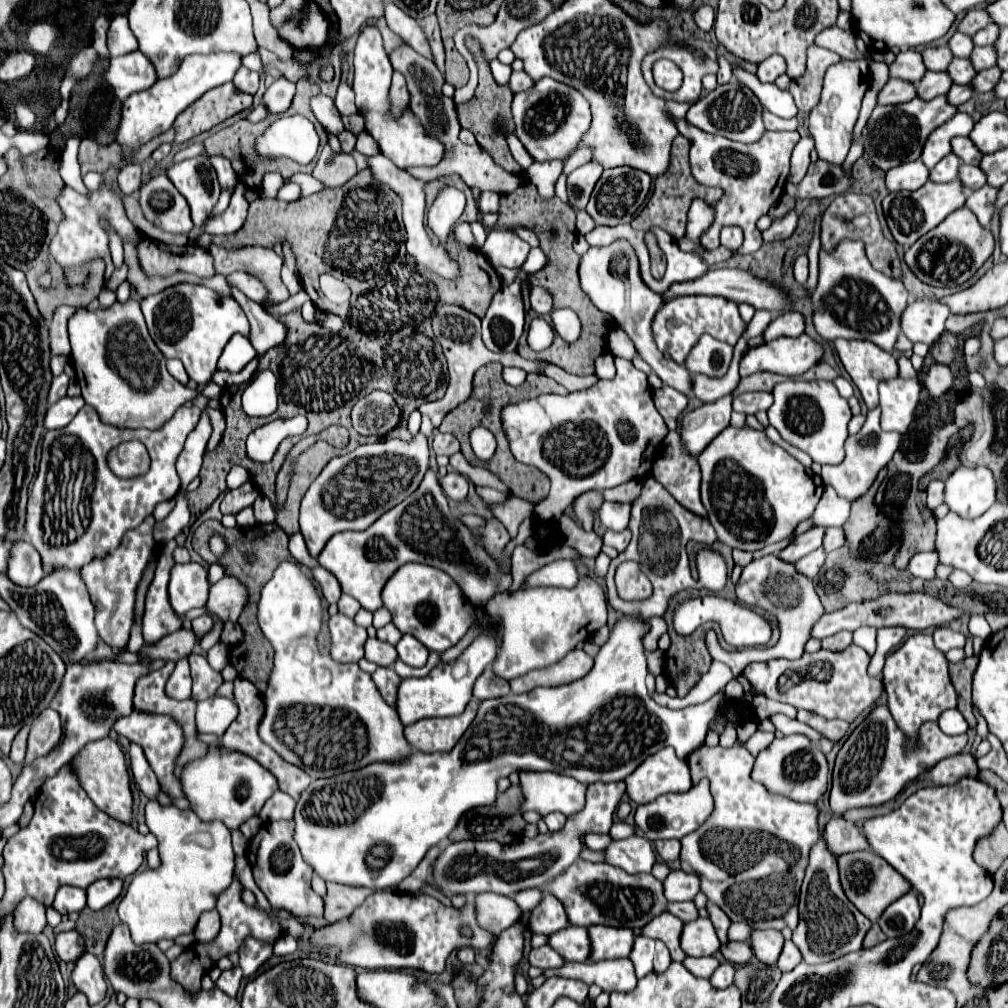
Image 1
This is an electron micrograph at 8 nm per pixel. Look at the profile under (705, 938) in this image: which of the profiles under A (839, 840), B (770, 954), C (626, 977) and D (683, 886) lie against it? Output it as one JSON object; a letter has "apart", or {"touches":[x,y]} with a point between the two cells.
{"A":"apart","B":"apart","C":"apart","D":"apart"}

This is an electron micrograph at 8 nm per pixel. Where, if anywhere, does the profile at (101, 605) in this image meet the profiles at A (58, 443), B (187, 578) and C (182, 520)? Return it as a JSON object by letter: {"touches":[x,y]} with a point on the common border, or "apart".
{"A":{"touches":[119,542]},"B":"apart","C":{"touches":[154,537]}}

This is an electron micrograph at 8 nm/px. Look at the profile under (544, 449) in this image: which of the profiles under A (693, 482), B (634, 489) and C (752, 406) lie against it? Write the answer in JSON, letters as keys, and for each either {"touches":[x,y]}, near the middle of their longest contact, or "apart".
{"A":{"touches":[652,465]},"B":{"touches":[623,483]},"C":"apart"}

